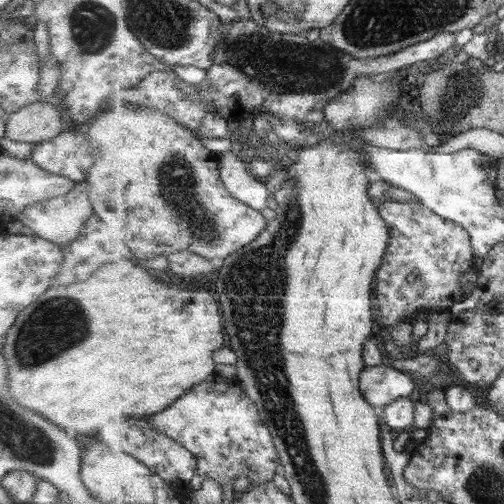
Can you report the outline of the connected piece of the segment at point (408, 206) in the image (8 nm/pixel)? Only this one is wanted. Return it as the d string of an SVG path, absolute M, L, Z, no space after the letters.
M385 199L378 207L392 230L375 287L375 300L386 329L417 315L425 317L429 309L450 309L461 302L465 298L462 275L474 268L476 261L467 229L435 214L420 199L409 202Z

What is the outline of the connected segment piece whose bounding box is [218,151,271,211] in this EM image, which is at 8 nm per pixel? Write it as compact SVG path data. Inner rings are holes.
M231 151L219 154L220 176L227 190L237 200L251 205L255 210L267 208L267 200L271 196L264 179L257 178L249 169L250 161L243 161Z

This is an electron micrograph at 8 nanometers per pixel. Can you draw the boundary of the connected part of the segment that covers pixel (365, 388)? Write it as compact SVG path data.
M389 366L367 367L361 374L360 388L370 403L382 410L398 398L411 397L420 389L415 374Z

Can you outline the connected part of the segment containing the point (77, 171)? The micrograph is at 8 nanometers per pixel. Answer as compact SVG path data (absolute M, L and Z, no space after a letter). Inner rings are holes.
M65 129L49 140L33 144L30 159L45 172L80 183L91 166L93 155L82 131Z

